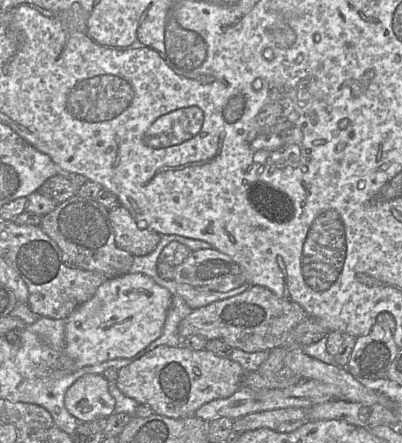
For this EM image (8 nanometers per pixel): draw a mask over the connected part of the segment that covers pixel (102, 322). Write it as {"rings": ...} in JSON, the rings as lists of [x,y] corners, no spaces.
{"rings":[[[128,272],[107,278],[90,299],[80,304],[66,318],[64,356],[71,362],[72,368],[80,368],[137,355],[162,334],[172,296],[166,288],[142,273]]]}

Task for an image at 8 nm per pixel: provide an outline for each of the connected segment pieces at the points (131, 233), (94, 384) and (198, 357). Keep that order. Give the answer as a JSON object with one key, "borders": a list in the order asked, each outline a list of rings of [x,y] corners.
{"borders":[[[[120,204],[109,210],[109,215],[118,247],[133,256],[145,256],[155,250],[161,235],[137,223],[125,206]]],[[[84,374],[78,378],[67,389],[64,404],[71,415],[84,422],[107,418],[115,412],[115,399],[102,374]]],[[[159,345],[117,372],[116,385],[125,396],[149,406],[156,414],[174,419],[193,416],[203,404],[231,396],[242,385],[245,374],[230,358],[219,357],[206,349],[190,350],[182,345]]]]}

